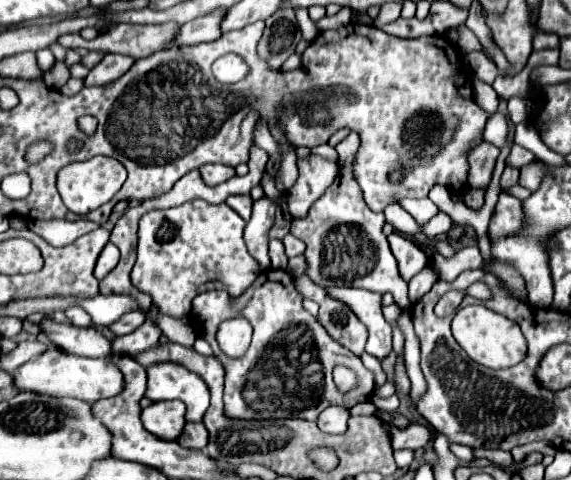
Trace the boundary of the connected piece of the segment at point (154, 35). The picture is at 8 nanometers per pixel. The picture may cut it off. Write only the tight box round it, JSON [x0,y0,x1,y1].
[61,23,175,59]

